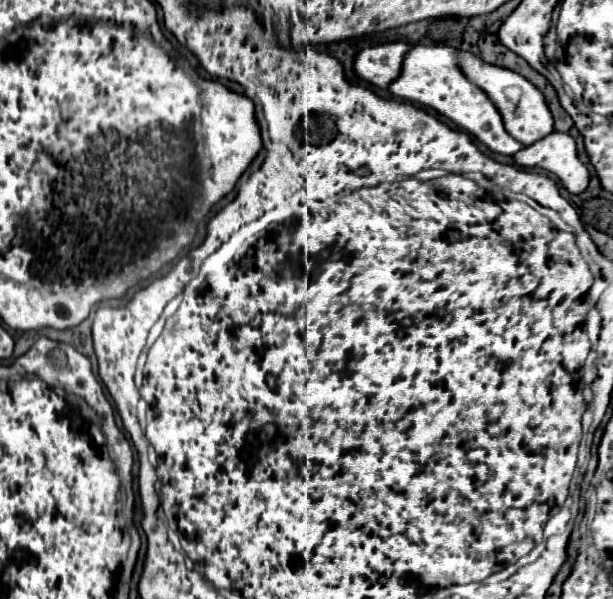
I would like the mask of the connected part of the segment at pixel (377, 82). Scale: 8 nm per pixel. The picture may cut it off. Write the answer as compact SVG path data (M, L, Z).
M389 42L375 44L359 50L353 60L355 74L375 88L385 88L393 78L397 78L397 70L401 68L401 58L409 50L405 42Z

